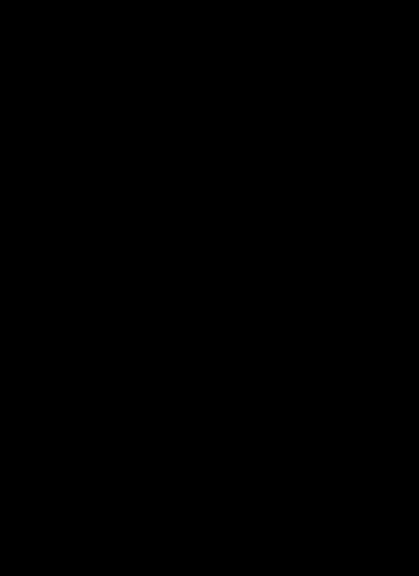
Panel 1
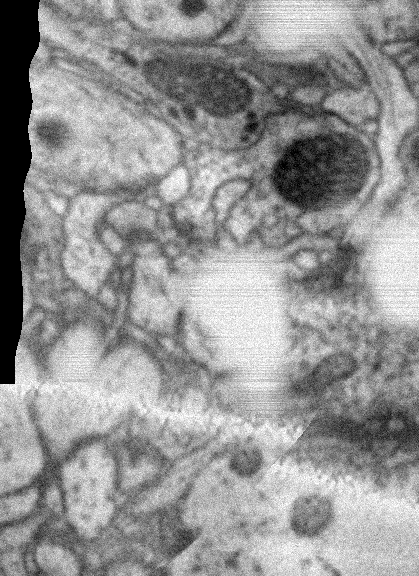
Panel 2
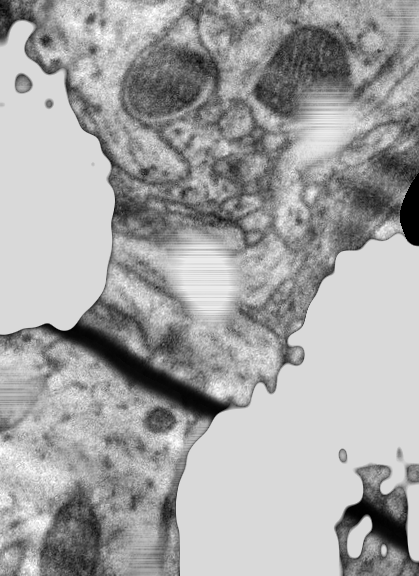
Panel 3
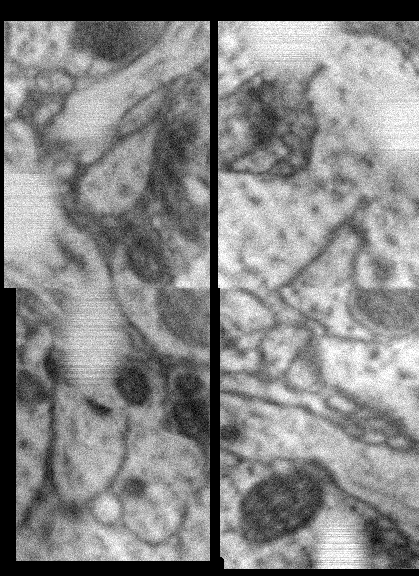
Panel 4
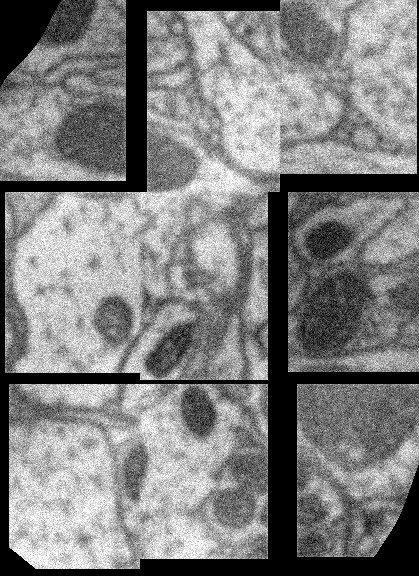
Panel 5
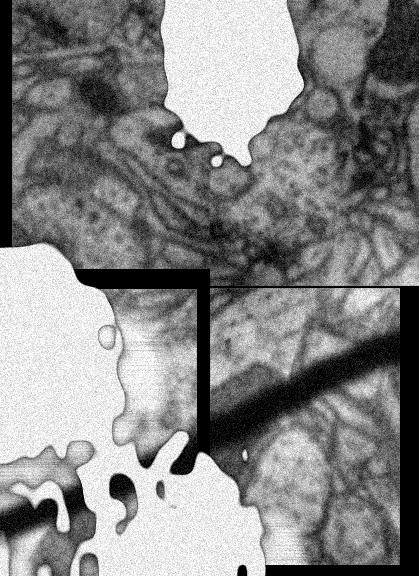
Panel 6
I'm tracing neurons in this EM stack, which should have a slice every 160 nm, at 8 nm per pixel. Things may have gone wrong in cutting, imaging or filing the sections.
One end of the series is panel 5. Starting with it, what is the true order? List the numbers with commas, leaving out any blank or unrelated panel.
5, 4, 3, 6, 2

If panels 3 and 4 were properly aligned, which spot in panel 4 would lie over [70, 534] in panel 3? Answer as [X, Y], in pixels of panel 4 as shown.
[370, 256]

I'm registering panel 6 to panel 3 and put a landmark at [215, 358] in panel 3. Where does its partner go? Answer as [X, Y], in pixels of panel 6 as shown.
[281, 375]

